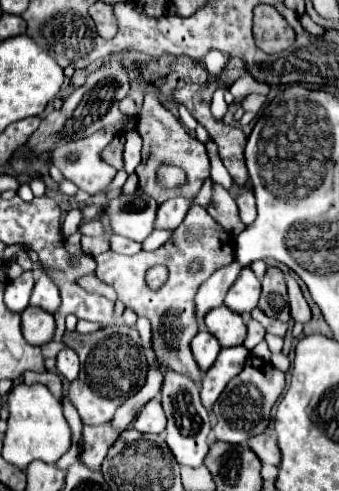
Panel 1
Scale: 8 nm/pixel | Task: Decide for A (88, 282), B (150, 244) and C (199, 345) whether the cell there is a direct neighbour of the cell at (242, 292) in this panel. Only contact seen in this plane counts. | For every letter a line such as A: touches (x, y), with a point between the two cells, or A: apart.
A: apart
B: apart
C: apart

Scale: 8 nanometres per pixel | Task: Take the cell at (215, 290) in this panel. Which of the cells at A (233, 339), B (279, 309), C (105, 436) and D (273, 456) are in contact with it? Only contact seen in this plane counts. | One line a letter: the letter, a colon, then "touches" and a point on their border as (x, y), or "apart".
A: touches (209, 311)
B: apart
C: apart
D: apart

